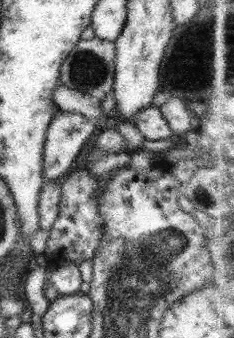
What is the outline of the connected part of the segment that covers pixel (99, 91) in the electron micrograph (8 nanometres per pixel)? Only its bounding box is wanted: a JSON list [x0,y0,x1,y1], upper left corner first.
[59,39,115,100]

